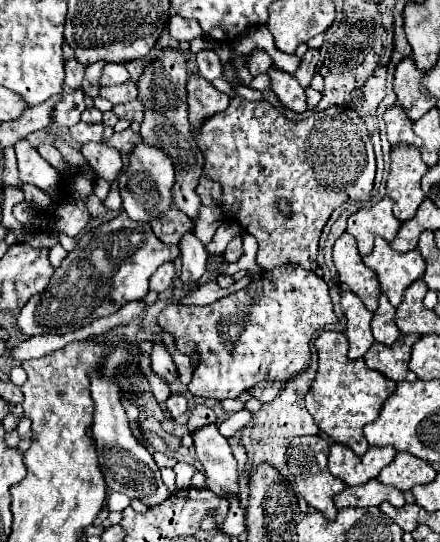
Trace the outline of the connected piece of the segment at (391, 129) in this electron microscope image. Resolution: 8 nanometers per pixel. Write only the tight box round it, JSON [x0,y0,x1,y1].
[385,106,423,148]

